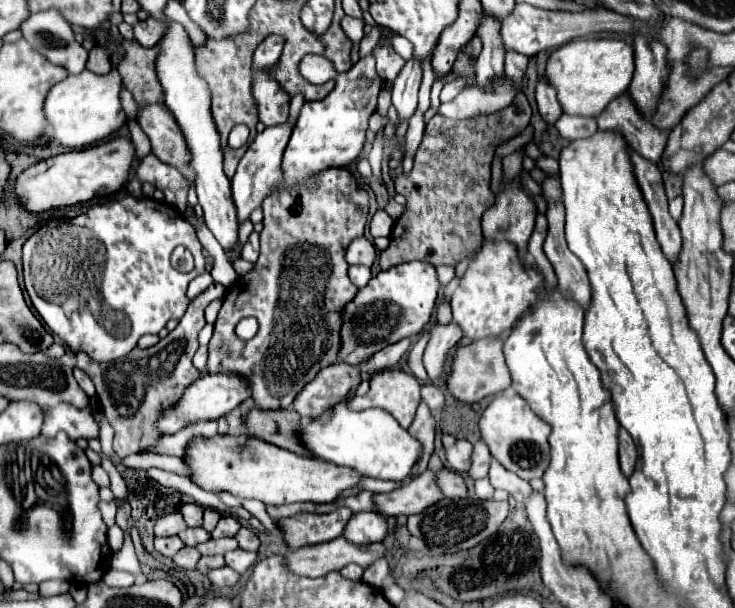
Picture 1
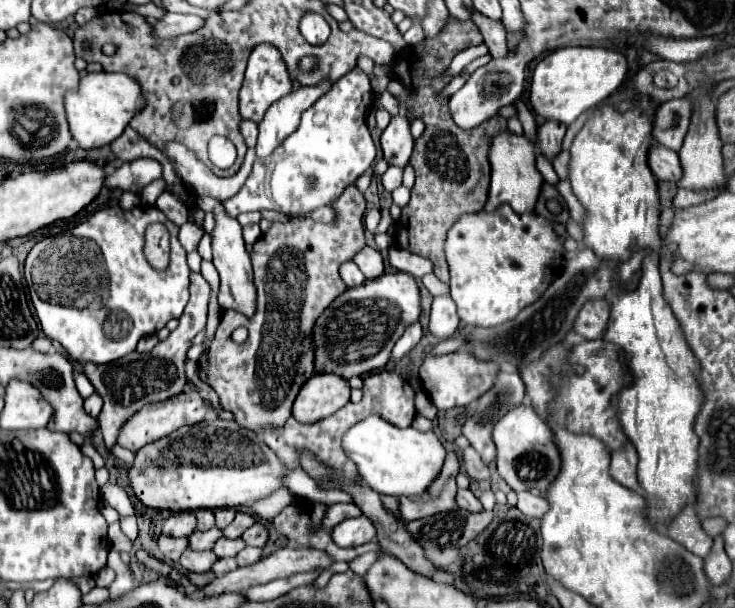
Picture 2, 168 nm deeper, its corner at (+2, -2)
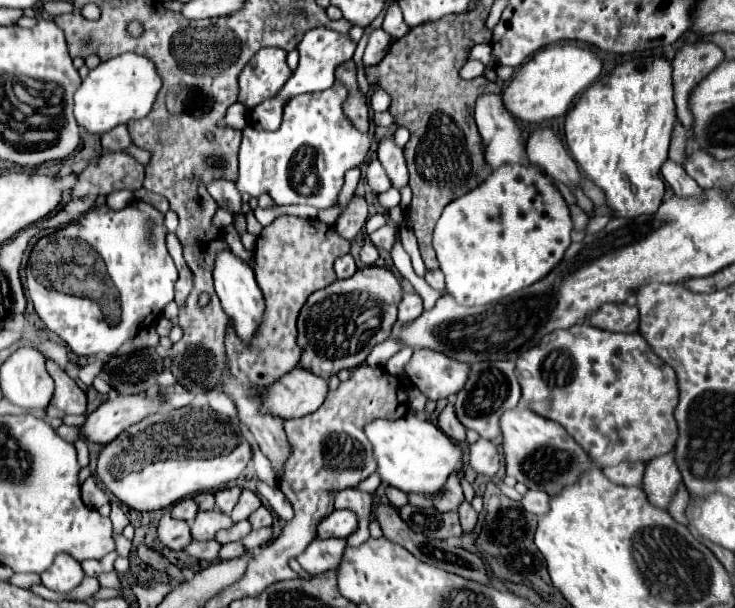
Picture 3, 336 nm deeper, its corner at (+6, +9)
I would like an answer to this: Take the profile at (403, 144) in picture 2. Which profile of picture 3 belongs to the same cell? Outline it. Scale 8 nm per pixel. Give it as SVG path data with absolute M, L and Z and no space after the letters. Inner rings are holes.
M387 138L379 144L379 162L381 166L385 168L389 180L391 180L391 186L401 190L403 186L407 186L407 166L405 166L405 156L403 156L403 150L395 146L393 138Z

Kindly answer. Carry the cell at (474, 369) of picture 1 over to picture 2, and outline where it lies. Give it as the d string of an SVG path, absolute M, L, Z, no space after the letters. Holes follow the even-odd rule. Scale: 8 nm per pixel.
M455 351L449 355L427 357L419 369L421 381L425 383L425 393L435 403L437 409L451 409L477 401L483 395L483 391L489 391L489 387L493 387L497 373L499 373L497 363L481 361L469 351Z

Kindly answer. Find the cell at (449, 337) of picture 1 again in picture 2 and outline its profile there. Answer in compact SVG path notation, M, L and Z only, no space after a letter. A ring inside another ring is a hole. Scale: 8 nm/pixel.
M449 295L435 297L433 307L431 307L429 331L439 341L445 341L459 331L459 317L457 317L457 311L455 311L455 303Z

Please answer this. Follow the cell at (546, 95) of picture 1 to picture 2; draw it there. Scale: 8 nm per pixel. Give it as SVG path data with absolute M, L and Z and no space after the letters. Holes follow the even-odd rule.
M545 121L539 127L539 135L537 135L537 147L541 149L541 153L551 159L561 151L561 139L565 135L567 127L557 123L557 121Z

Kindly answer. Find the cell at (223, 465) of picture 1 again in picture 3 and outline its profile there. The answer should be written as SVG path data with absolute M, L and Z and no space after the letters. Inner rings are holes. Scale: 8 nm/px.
M185 406L179 410L159 410L105 444L93 476L129 508L155 512L173 506L181 498L229 486L249 460L251 444L245 440L237 420L207 408Z

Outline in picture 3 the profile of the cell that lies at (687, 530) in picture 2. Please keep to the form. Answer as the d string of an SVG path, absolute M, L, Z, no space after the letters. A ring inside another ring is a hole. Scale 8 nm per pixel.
M673 452L647 462L643 490L651 504L667 510L667 504L675 494L679 482L681 482L681 472L673 460Z

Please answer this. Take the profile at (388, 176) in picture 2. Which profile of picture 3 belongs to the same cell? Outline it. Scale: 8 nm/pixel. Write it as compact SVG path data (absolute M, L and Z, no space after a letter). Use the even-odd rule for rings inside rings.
M373 160L373 162L369 162L369 166L367 166L367 172L365 172L365 180L367 180L369 188L371 188L375 194L387 192L387 190L391 188L391 184L389 184L389 178L385 176L385 170L381 168L379 160Z

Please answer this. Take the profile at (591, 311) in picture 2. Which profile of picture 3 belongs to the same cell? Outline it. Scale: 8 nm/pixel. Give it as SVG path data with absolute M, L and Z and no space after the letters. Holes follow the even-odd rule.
M603 304L599 312L589 316L587 320L591 326L609 330L609 332L623 332L631 334L639 328L639 310L635 304Z

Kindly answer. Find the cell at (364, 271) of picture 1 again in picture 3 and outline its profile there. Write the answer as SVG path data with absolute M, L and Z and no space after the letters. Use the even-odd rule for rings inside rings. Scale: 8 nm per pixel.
M343 254L343 256L339 256L337 260L335 260L335 274L337 274L337 278L349 278L349 276L353 276L355 274L355 260L353 260L353 256L351 254Z

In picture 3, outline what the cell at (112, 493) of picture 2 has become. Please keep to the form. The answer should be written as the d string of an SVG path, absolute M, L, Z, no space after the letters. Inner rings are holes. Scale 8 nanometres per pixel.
M113 502L111 504L113 510L111 510L111 522L113 522L113 532L115 534L121 534L123 528L129 524L129 518L125 516L125 512L121 510L121 504L119 502Z

